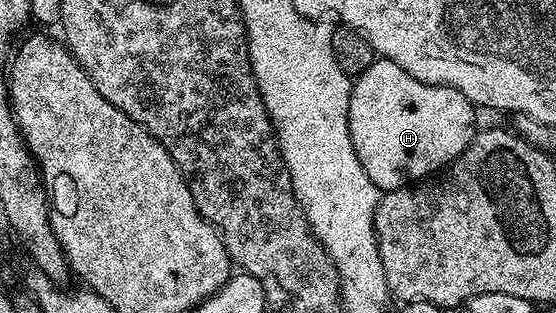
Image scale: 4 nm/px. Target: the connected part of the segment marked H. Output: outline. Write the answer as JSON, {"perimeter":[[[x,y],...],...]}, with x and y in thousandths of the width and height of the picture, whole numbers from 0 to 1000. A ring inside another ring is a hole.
{"perimeter":[[[676,188],[633,259],[626,403],[644,521],[651,521],[651,546],[665,559],[665,572],[683,607],[703,610],[761,581],[790,556],[827,502],[860,422],[856,361],[858,351],[842,326],[838,304],[831,304],[822,284],[800,272],[768,272],[716,214],[716,201]]]}

